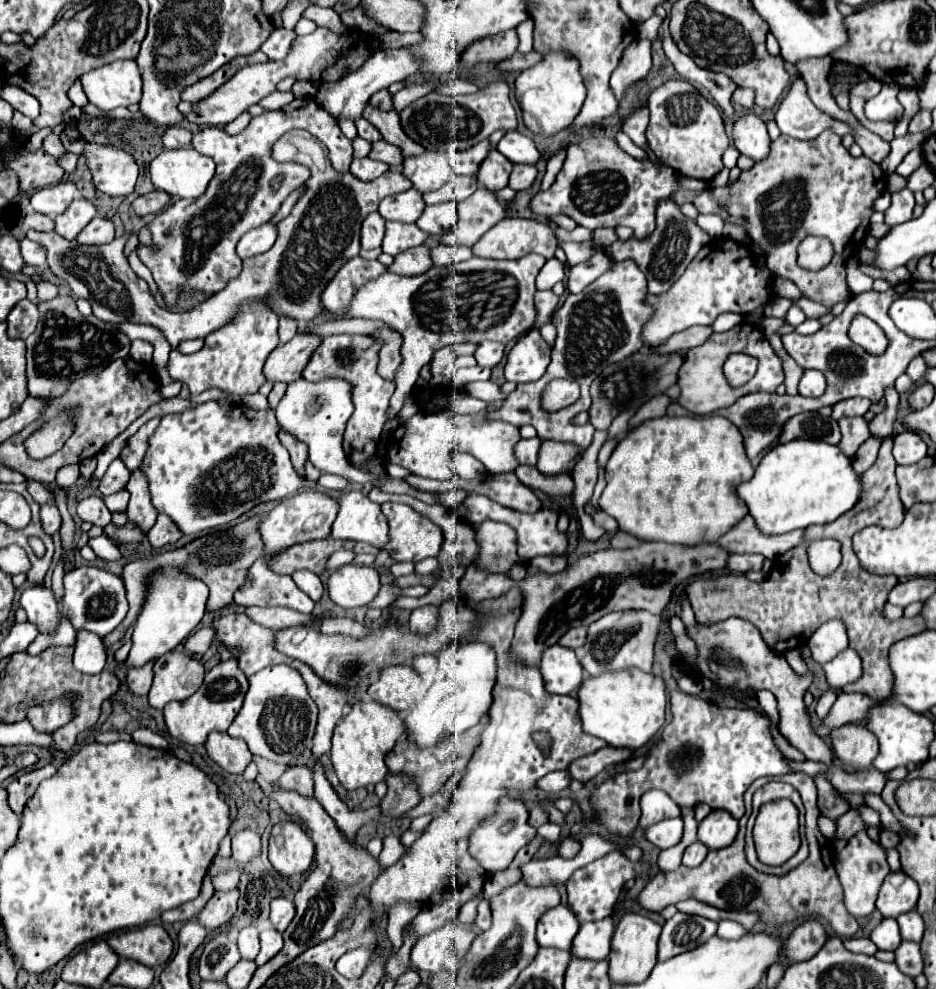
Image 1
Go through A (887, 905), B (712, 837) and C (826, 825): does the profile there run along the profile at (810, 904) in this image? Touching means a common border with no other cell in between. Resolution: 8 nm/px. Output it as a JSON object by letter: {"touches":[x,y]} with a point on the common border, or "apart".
{"A":"apart","B":{"touches":[733,839]},"C":{"touches":[821,831]}}

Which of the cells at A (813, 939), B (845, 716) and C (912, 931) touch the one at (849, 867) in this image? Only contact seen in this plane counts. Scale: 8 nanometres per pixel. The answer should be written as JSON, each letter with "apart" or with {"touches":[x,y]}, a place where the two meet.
{"A":"apart","B":"apart","C":"apart"}

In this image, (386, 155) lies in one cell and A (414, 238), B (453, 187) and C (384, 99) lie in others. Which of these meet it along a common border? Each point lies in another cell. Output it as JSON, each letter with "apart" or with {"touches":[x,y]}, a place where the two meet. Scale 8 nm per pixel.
{"A":"apart","B":"apart","C":"apart"}

